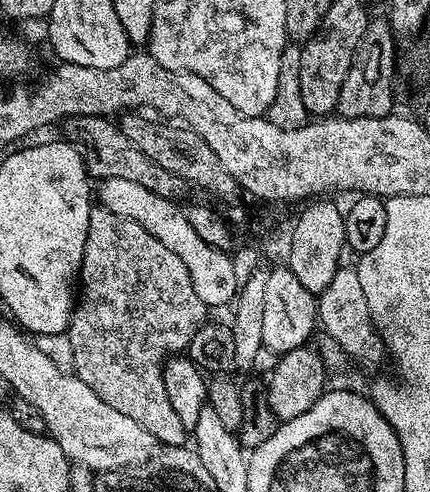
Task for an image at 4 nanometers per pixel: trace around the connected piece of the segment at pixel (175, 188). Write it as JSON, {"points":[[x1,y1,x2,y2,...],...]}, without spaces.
{"points":[[75,116,65,121,65,135,71,144,77,146,86,158,86,170,91,177,99,181,126,179,128,182,139,183,149,191,173,201,182,196,188,188,187,181,180,176,173,176,164,170,152,158,148,158,122,133,121,127,113,119,105,116]]}

